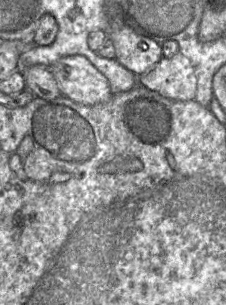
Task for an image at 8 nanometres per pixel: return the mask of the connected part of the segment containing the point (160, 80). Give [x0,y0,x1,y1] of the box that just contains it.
[138,52,196,101]

